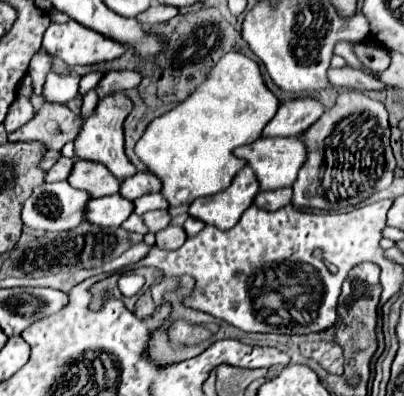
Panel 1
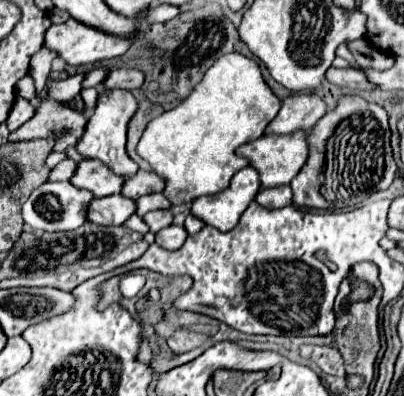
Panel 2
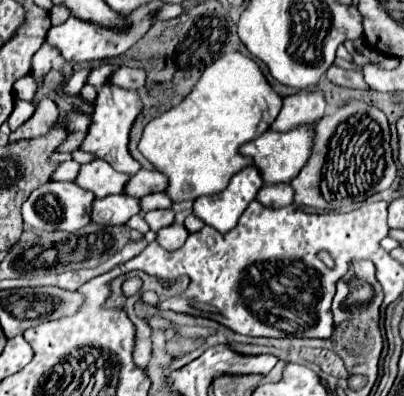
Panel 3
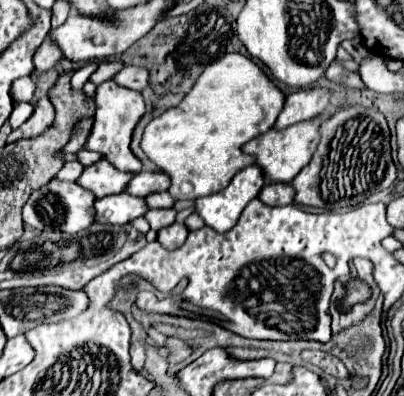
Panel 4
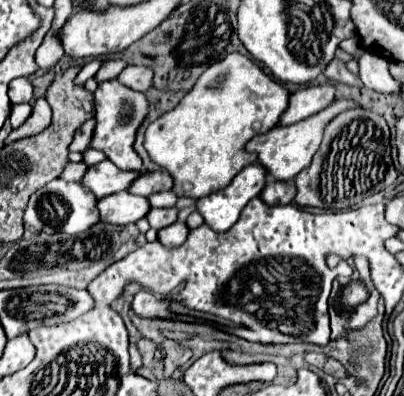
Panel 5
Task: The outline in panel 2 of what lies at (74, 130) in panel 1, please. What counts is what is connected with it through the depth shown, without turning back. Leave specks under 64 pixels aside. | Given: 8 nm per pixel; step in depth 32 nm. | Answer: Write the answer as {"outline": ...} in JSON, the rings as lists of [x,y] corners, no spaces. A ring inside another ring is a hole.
{"outline":[[[44,98],[40,106],[36,108],[36,114],[22,124],[16,132],[10,134],[10,142],[18,140],[34,140],[34,138],[46,138],[56,132],[60,132],[60,142],[56,150],[64,152],[68,146],[74,146],[74,142],[80,140],[84,134],[88,118],[72,108],[62,108],[60,102]]]}

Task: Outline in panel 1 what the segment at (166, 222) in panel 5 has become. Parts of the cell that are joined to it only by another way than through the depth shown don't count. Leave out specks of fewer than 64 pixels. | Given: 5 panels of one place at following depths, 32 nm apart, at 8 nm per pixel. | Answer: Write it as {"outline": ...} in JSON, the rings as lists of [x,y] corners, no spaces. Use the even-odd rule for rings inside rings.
{"outline":[[[152,210],[152,212],[146,212],[146,214],[142,216],[142,220],[144,220],[144,224],[150,228],[150,232],[156,234],[158,230],[162,230],[162,228],[166,228],[166,226],[170,224],[172,216],[168,214],[168,210]]]}

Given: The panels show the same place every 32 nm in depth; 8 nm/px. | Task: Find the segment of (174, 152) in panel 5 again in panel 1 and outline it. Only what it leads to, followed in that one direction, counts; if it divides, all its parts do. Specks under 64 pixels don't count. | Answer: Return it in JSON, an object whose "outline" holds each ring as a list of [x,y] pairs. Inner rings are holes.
{"outline":[[[228,52],[184,102],[148,124],[134,150],[162,180],[162,196],[170,206],[192,202],[230,186],[238,170],[246,166],[242,158],[234,156],[234,148],[258,140],[278,106],[280,102],[266,88],[258,64],[240,52]]]}

